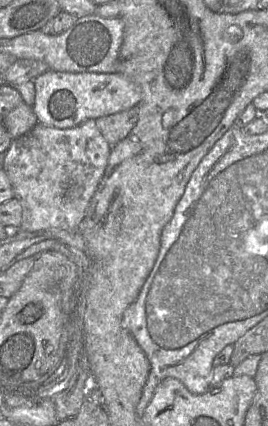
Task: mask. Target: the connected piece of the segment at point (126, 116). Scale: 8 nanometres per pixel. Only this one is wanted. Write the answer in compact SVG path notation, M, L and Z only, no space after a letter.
M138 106L95 119L96 124L107 140L114 146L123 140L133 129L138 121Z

